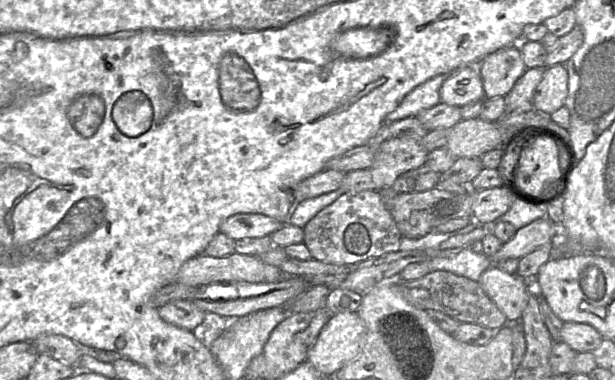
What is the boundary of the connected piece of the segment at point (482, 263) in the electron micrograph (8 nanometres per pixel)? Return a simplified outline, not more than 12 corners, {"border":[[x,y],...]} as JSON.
{"border":[[469,248],[450,257],[421,263],[474,281],[493,265]]}

